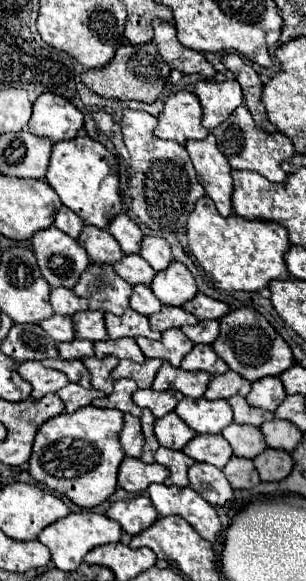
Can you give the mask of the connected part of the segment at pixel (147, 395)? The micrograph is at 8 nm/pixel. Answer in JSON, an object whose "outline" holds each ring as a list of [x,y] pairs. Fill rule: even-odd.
{"outline":[[[137,390],[133,394],[133,402],[139,408],[149,408],[153,412],[155,418],[163,418],[165,414],[169,414],[171,410],[175,410],[177,402],[183,398],[181,392],[177,390],[165,390],[165,392],[157,392],[157,390]]]}

